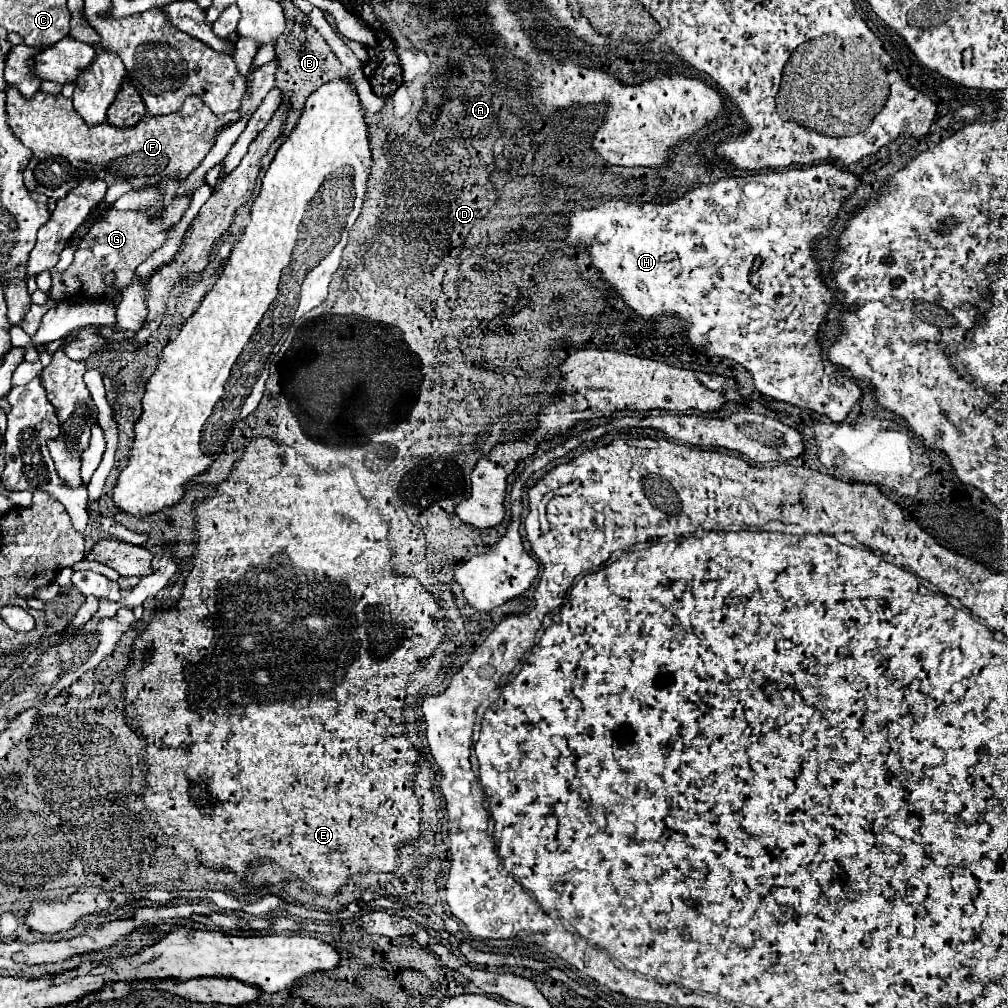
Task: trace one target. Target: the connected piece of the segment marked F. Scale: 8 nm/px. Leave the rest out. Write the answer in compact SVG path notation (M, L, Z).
M13 86L5 88L7 124L15 136L33 152L25 168L25 186L31 192L45 194L53 200L67 196L85 176L97 176L109 186L147 176L166 176L175 180L185 180L213 148L219 128L235 124L239 112L227 112L225 116L215 116L197 96L189 96L179 112L169 116L149 116L143 118L133 128L115 128L109 124L99 124L89 128L83 118L75 112L69 98L57 94L37 92L25 98Z

